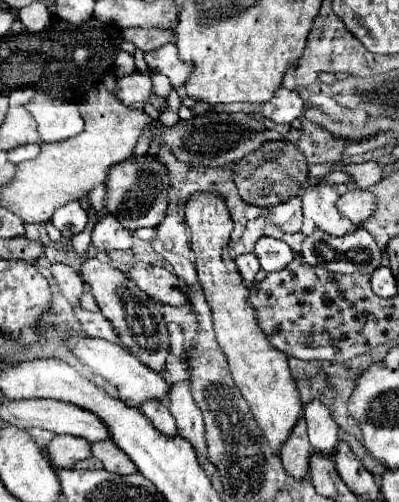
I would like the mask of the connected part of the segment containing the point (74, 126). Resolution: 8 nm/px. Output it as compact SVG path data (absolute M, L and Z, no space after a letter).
M37 93L25 105L25 109L37 121L37 131L43 143L63 141L83 131L83 119L77 111L77 105L65 103L47 93Z

